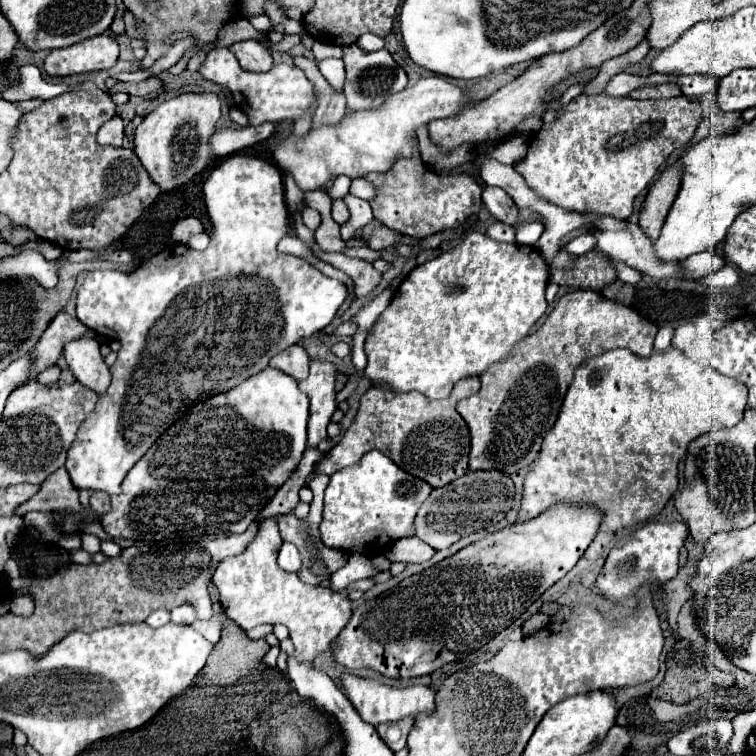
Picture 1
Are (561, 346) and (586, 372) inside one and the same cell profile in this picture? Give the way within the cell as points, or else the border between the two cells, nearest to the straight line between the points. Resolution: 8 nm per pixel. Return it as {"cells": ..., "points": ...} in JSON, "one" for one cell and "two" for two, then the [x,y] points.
{"cells":"two","points":[[543,439],[556,423],[568,388],[573,382],[575,369],[584,360],[615,349],[627,348],[641,357],[648,357],[654,351]]}

